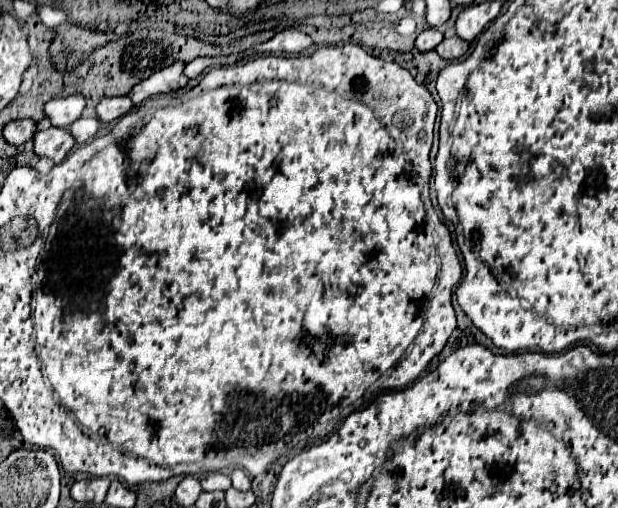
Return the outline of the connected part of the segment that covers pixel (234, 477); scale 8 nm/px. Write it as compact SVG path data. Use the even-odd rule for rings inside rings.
M233 470L229 476L233 482L233 488L237 488L237 490L249 490L251 488L251 480L247 478L247 474L243 470Z

